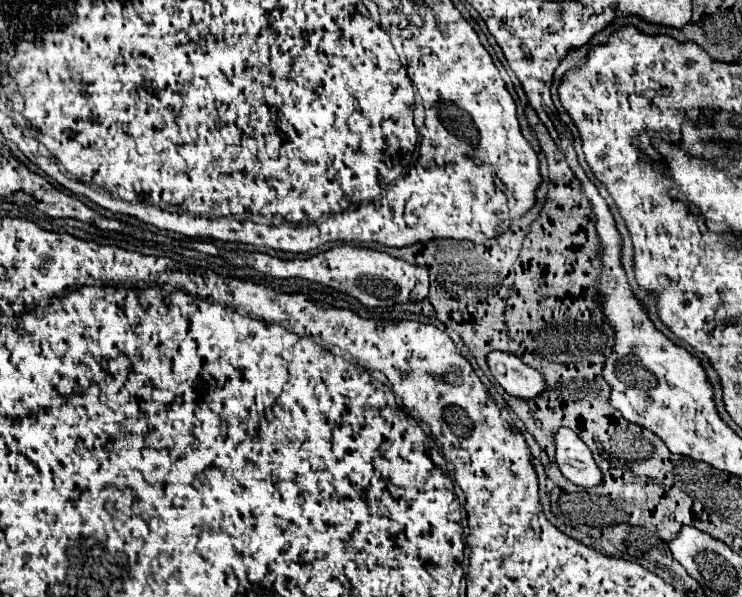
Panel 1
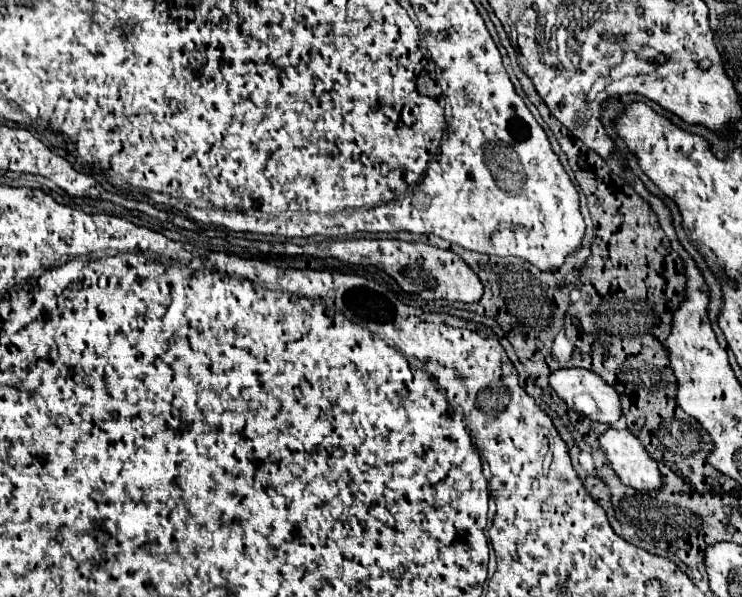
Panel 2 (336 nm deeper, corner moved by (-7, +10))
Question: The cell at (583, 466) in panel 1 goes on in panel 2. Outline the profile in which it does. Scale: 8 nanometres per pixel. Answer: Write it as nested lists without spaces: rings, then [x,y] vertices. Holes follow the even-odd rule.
[[[609,428],[599,436],[599,444],[605,448],[607,458],[623,484],[647,492],[663,488],[663,476],[657,462],[649,456],[635,434],[629,430]]]

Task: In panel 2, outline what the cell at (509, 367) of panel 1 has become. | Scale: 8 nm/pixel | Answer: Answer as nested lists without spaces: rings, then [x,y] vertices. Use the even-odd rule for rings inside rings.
[[[563,368],[557,370],[549,376],[549,382],[553,386],[553,390],[559,394],[559,398],[563,398],[567,402],[567,406],[595,422],[607,422],[607,424],[615,424],[621,418],[621,400],[619,394],[615,392],[613,386],[609,386],[601,376],[597,376],[591,370],[585,368]]]

